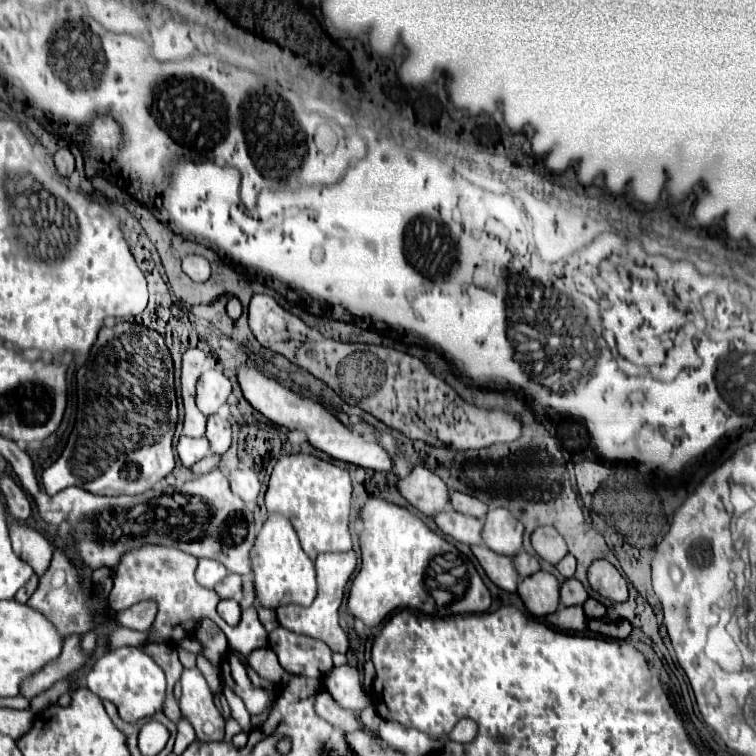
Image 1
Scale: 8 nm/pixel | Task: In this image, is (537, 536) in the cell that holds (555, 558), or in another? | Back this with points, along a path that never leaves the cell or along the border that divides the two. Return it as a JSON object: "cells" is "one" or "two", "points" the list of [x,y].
{"cells":"one","points":[[548,547]]}

